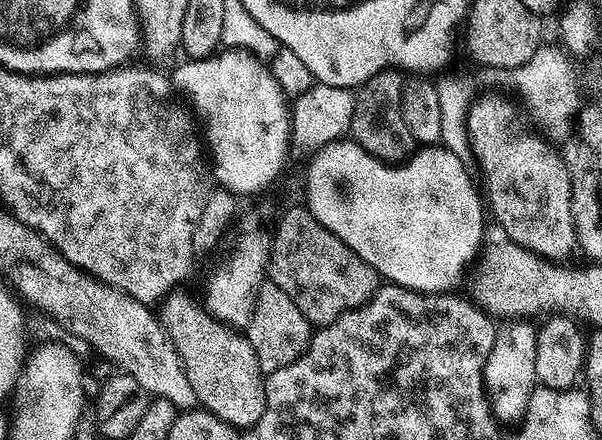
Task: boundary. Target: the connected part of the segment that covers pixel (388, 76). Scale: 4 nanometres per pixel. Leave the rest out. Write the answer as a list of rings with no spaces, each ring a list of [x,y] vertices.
[[[386,68],[380,74],[368,78],[368,82],[361,84],[353,93],[355,109],[352,111],[349,139],[354,139],[361,151],[391,166],[409,160],[416,151],[416,141],[412,134],[408,134],[408,126],[404,126],[404,118],[400,114],[403,79],[401,71]]]

